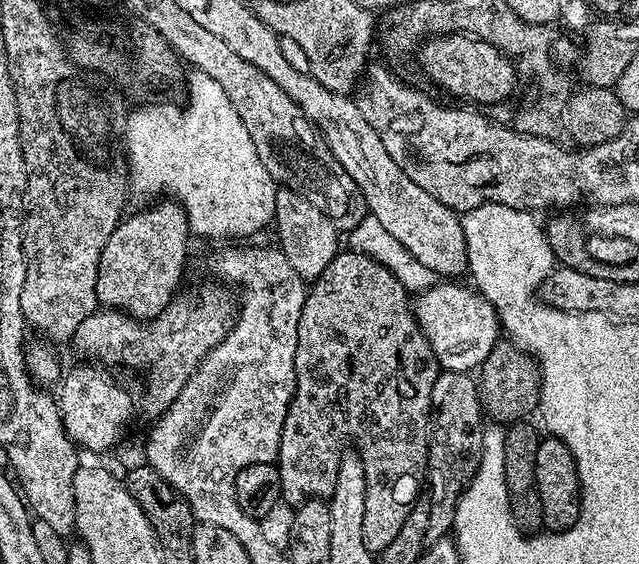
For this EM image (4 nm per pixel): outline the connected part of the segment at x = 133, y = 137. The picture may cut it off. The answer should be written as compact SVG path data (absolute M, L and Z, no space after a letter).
M197 70L191 71L189 76L190 97L187 98L186 105L183 108L177 108L174 104L146 104L143 108L136 109L131 116L129 113L129 116L125 119L124 155L130 169L131 189L135 193L138 191L142 196L154 196L150 198L163 196L178 201L179 206L186 211L188 226L195 237L197 235L207 236L210 240L218 240L221 236L250 236L253 232L260 231L261 228L271 227L274 224L274 211L276 210L276 194L278 193L278 188L273 178L268 174L264 162L260 162L260 154L256 154L256 146L252 142L252 138L248 134L244 122L240 118L240 114L236 114L236 106L232 106L228 94L224 94L224 90L220 87L220 82L216 82L216 78L208 78L208 74Z

